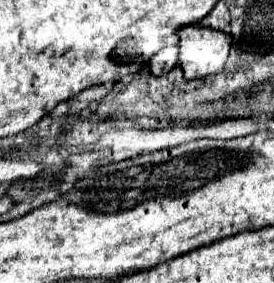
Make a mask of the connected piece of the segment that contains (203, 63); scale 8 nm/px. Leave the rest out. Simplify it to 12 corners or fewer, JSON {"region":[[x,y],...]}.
{"region":[[190,24],[178,32],[186,80],[224,70],[232,34]]}

